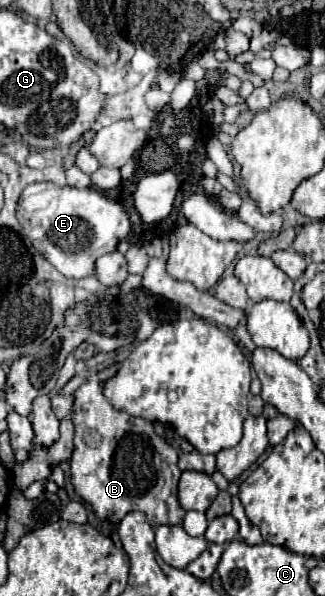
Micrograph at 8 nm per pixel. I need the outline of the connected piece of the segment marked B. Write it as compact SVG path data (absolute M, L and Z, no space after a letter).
M119 363L97 371L73 395L75 403L71 421L75 425L75 449L69 465L75 493L93 507L97 517L113 523L119 523L129 511L141 511L153 527L181 525L185 511L179 507L177 497L169 497L167 501L157 499L157 493L165 483L161 471L165 465L175 471L177 481L179 451L167 445L165 439L155 433L149 421L125 415L123 411L117 411L105 403L105 397L101 395L101 381L113 377L117 369Z

